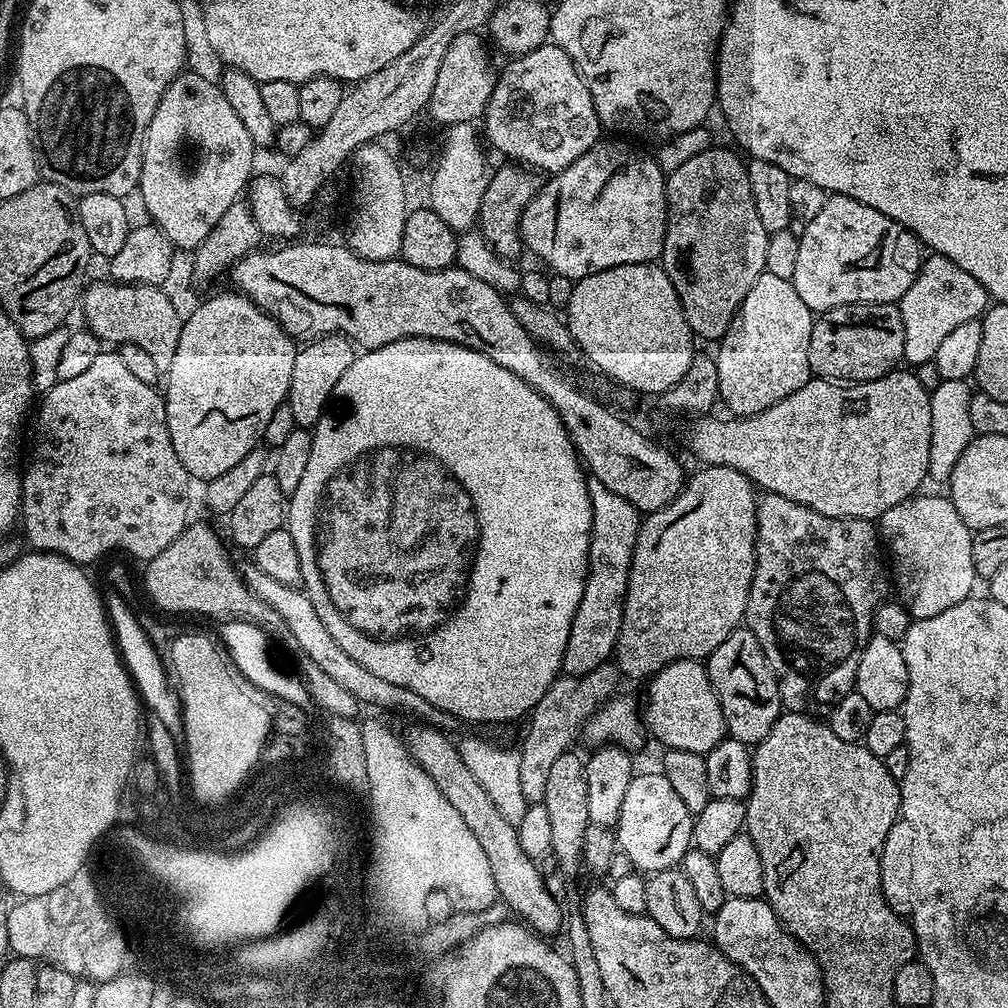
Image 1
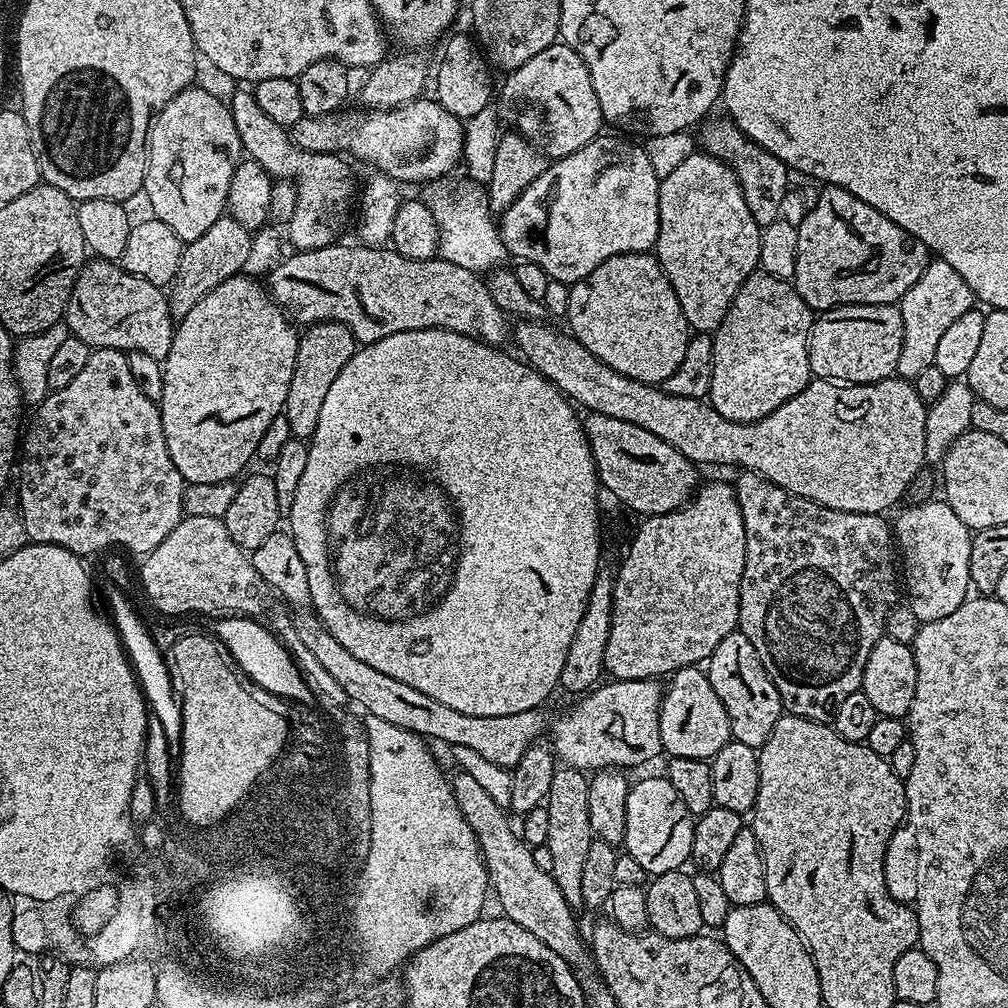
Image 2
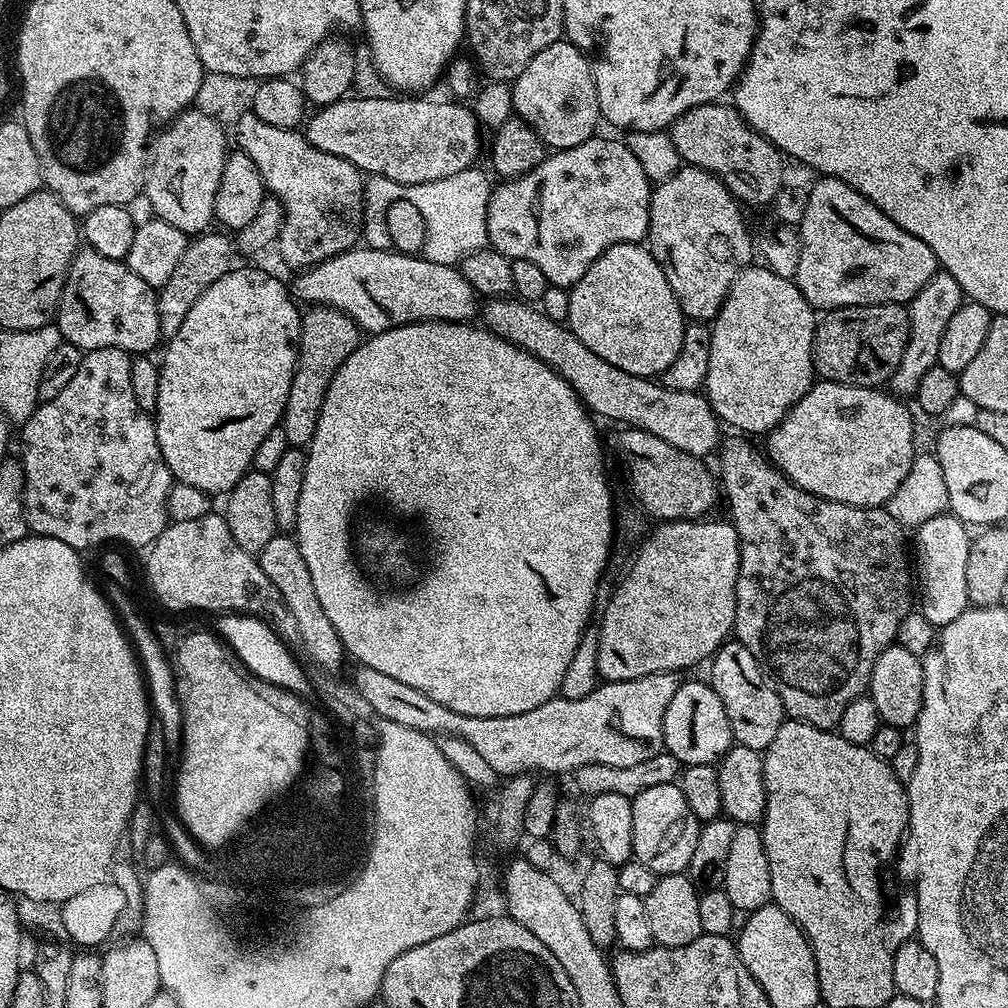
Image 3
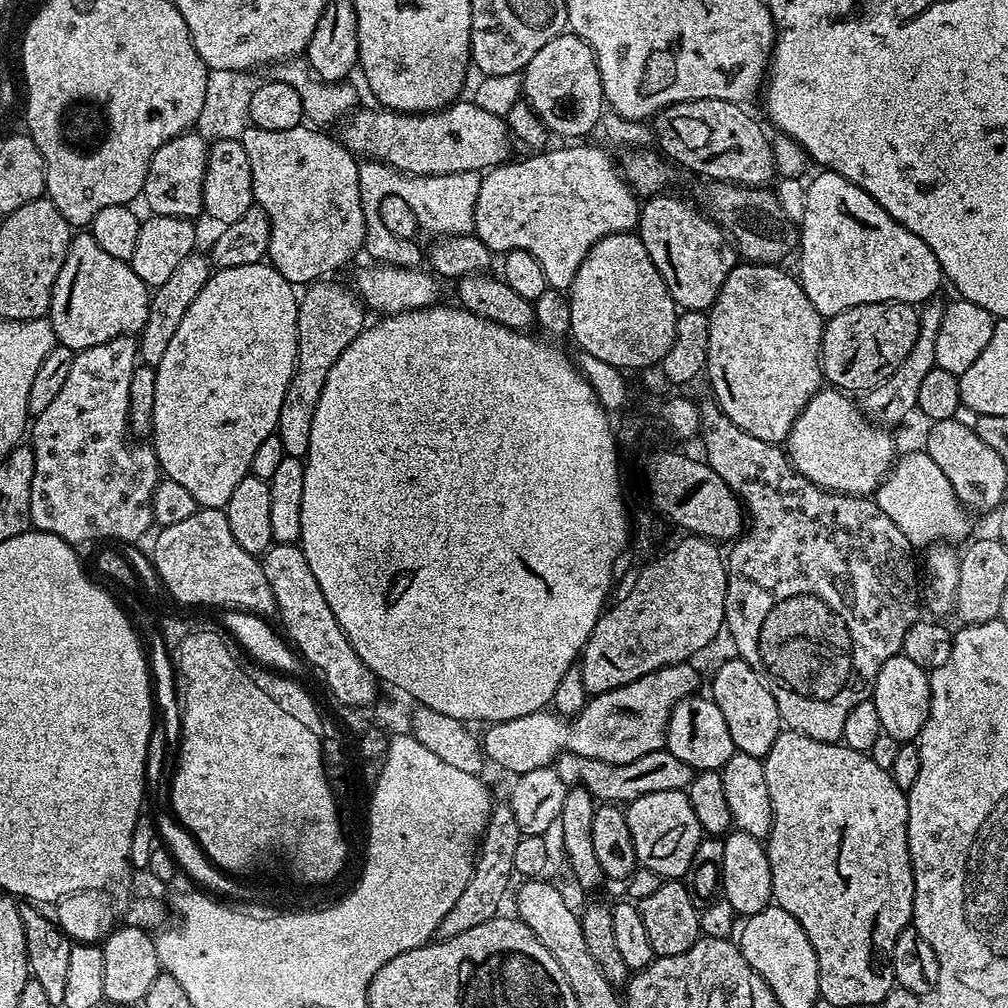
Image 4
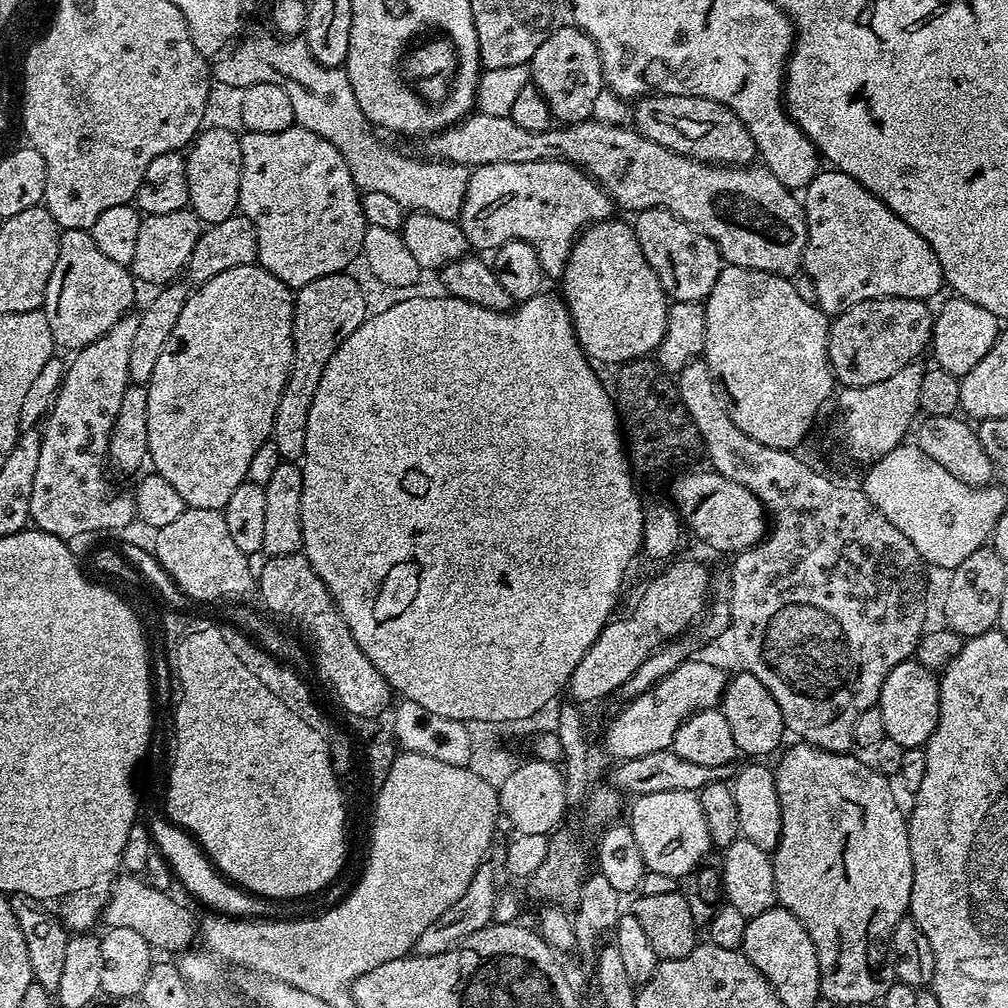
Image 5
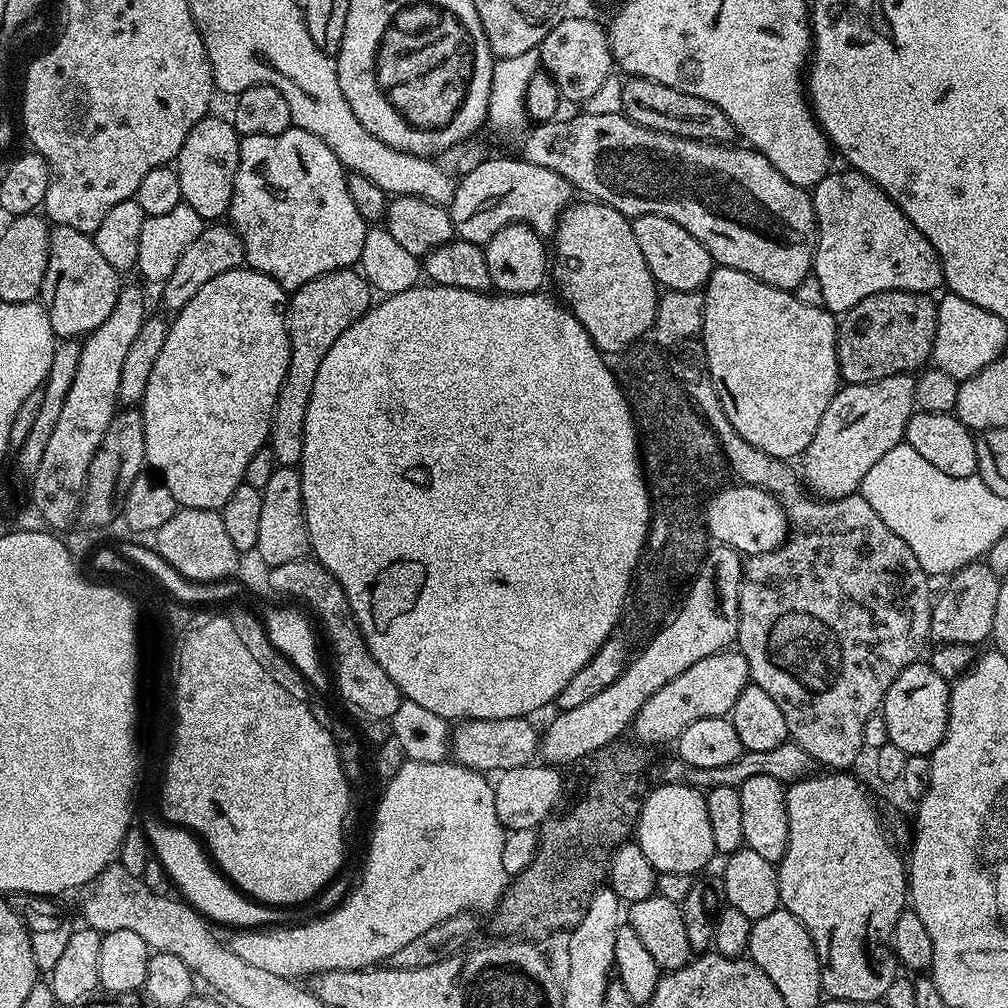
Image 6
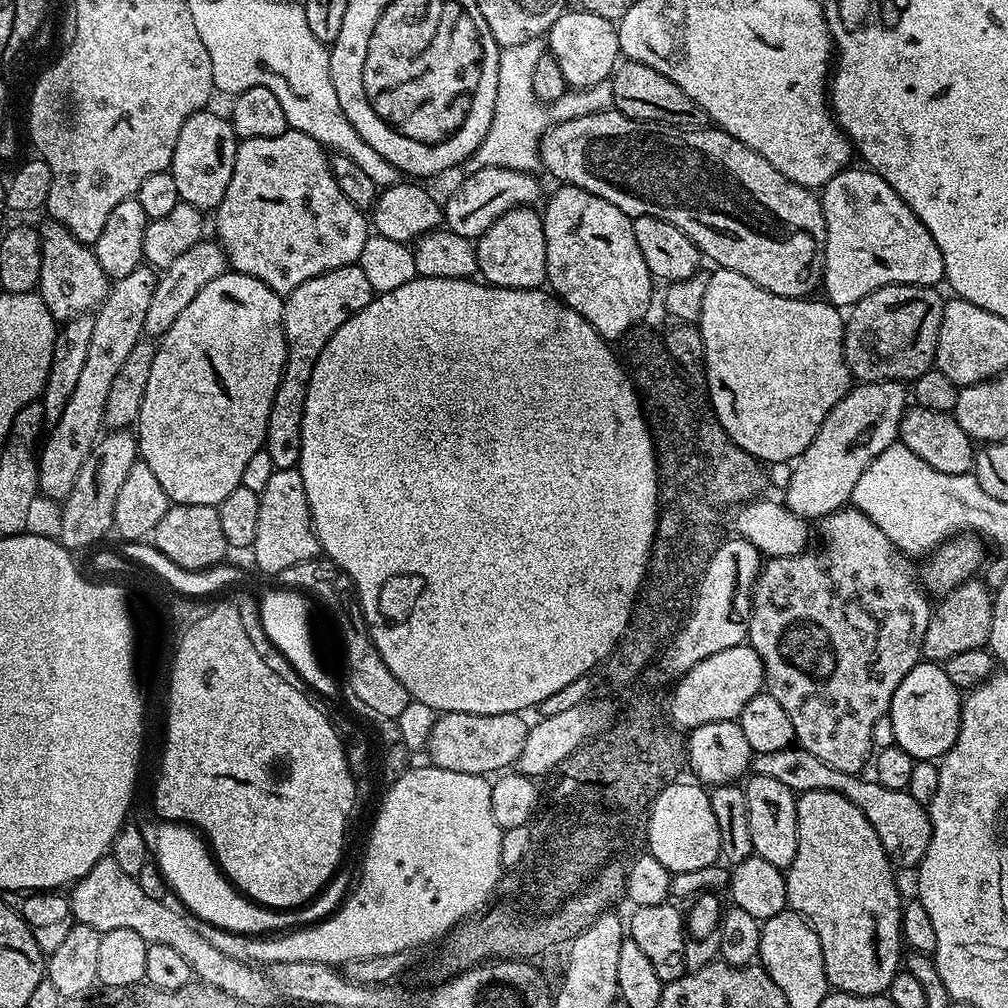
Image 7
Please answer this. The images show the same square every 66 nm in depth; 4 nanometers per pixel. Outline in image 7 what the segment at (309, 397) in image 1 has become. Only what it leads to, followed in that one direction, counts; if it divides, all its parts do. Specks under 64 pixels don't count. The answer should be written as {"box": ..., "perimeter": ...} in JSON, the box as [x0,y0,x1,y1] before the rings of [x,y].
{"box":[263,263,373,468],"perimeter":[[[354,263],[318,274],[310,278],[310,282],[302,282],[302,286],[298,286],[284,300],[284,337],[288,343],[288,353],[274,402],[270,406],[263,447],[276,468],[296,468],[300,463],[302,410],[306,406],[306,390],[310,386],[310,374],[314,374],[314,362],[318,362],[318,354],[326,350],[326,342],[334,338],[334,330],[358,314],[358,310],[365,308],[373,295],[366,273],[359,263]]]}

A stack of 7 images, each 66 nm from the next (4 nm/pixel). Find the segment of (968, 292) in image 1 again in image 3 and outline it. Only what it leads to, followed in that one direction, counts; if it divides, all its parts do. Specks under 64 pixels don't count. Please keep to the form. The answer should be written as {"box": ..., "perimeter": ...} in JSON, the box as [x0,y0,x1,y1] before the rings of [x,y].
{"box":[890,270,965,397],"perimeter":[[[937,270],[918,290],[918,294],[907,305],[908,310],[908,341],[906,350],[902,350],[902,362],[898,362],[898,370],[894,370],[890,381],[890,388],[897,397],[915,397],[918,390],[918,381],[926,375],[926,370],[930,370],[938,364],[938,345],[942,342],[942,334],[946,326],[950,323],[950,318],[954,318],[954,310],[958,310],[960,305],[965,303],[964,291],[954,282],[954,278],[949,272]]]}

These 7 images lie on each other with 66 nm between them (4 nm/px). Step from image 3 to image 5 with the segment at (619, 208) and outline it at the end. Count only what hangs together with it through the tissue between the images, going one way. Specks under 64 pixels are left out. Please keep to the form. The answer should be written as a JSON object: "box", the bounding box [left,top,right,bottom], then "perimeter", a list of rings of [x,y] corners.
{"box":[458,160,614,277],"perimeter":[[[539,160],[538,162],[498,162],[481,164],[471,169],[466,198],[458,223],[462,234],[466,234],[469,245],[481,253],[491,253],[511,240],[525,240],[538,254],[545,277],[563,277],[564,267],[572,253],[577,236],[589,224],[609,219],[613,215],[614,205],[608,193],[582,168],[568,164],[565,160]]]}

